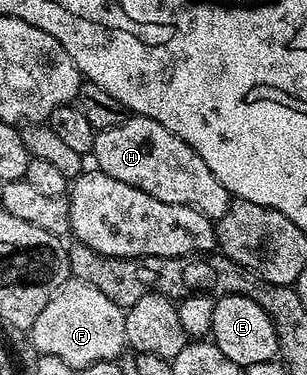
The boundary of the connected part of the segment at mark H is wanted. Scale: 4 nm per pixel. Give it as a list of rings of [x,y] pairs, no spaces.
[[[132,114],[122,123],[98,132],[94,159],[102,174],[125,181],[125,185],[133,185],[149,197],[157,197],[157,201],[197,209],[212,221],[218,221],[231,208],[233,196],[217,181],[213,169],[181,137],[144,115]]]

